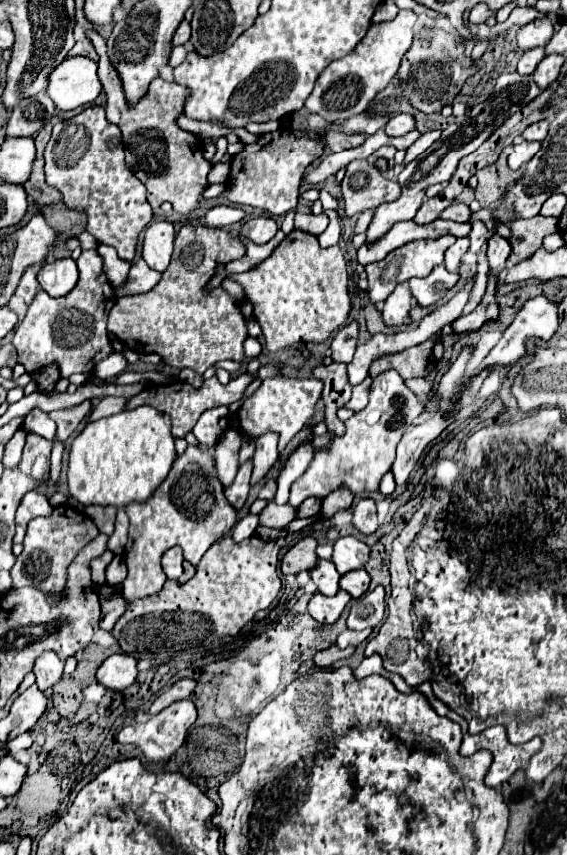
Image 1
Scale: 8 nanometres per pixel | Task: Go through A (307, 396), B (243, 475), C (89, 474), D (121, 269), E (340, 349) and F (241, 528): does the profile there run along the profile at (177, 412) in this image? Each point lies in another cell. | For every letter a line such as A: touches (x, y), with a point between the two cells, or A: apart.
A: touches (273, 377)
B: apart
C: touches (160, 411)
D: apart
E: apart
F: apart

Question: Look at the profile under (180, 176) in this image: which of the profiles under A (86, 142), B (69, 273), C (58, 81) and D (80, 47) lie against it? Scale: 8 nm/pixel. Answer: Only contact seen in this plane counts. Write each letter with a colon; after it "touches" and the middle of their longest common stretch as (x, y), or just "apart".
A: touches (124, 160)
B: apart
C: touches (98, 76)
D: touches (94, 48)

